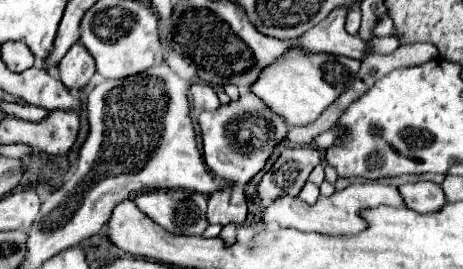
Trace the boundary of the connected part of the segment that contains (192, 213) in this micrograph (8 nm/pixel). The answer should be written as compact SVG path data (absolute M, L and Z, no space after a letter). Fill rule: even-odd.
M153 190L135 196L135 204L143 214L173 234L201 236L209 226L205 216L207 198L199 192Z

